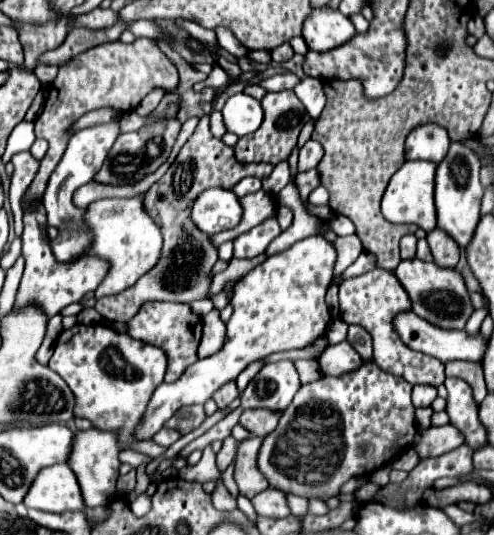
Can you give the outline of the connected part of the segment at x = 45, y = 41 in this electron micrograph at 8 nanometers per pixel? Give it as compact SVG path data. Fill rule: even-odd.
M61 19L59 23L41 25L41 27L17 23L17 29L19 29L19 39L25 51L25 67L31 71L35 69L37 57L49 49L57 49L67 35L65 19Z

